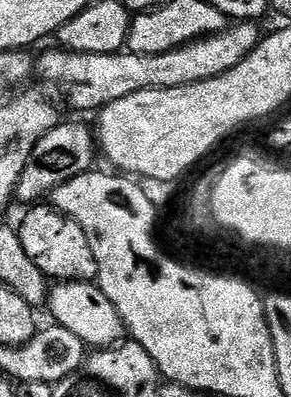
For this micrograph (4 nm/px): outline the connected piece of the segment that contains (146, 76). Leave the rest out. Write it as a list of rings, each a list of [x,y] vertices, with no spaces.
[[[238,23],[223,29],[221,33],[211,33],[208,37],[189,41],[187,45],[160,55],[136,54],[129,51],[88,55],[54,47],[51,53],[46,53],[39,59],[38,73],[47,81],[47,86],[59,85],[70,92],[72,108],[98,111],[103,105],[111,105],[116,99],[124,99],[136,91],[184,87],[232,71],[236,63],[243,61],[257,47],[260,40],[258,28],[254,23]]]

